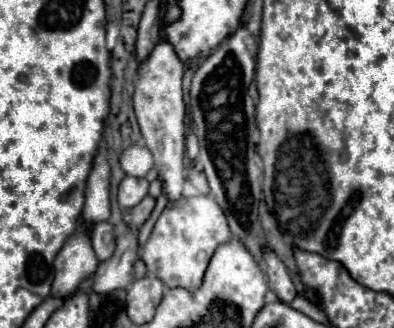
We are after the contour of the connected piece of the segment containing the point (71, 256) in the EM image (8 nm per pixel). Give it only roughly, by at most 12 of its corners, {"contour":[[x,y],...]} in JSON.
{"contour":[[85,230],[55,258],[53,296],[69,296],[99,262]]}

